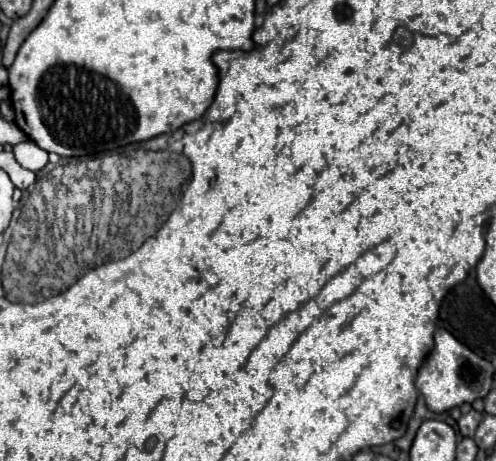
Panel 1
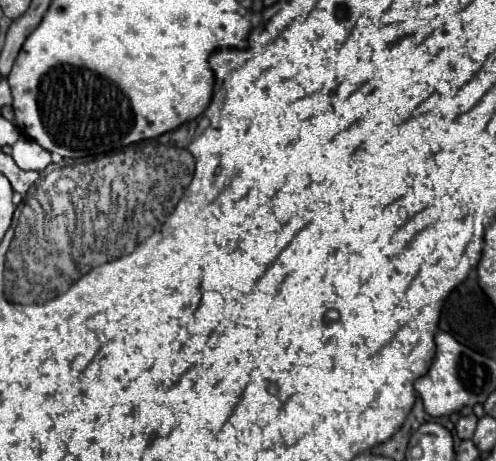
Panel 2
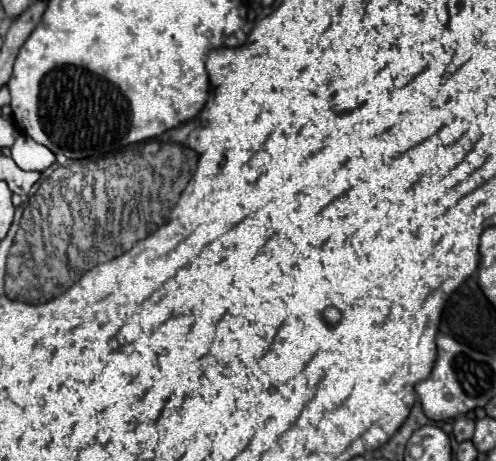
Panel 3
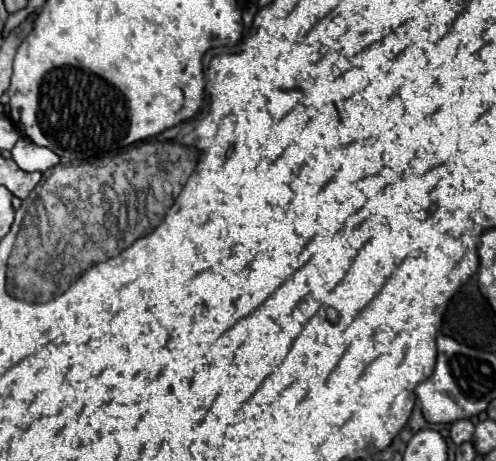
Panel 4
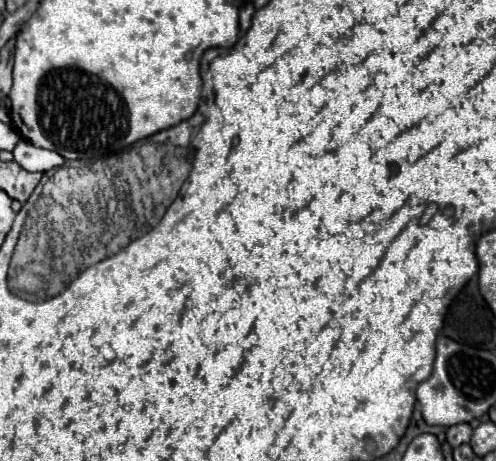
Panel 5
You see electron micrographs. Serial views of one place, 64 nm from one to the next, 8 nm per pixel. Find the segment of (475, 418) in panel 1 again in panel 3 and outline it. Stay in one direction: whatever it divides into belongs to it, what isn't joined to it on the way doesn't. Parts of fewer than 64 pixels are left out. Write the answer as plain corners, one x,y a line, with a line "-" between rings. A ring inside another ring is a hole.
460,416
456,422
454,422
454,436
458,442
464,442
464,440
470,440
474,434
474,420
472,418
466,418
466,416

